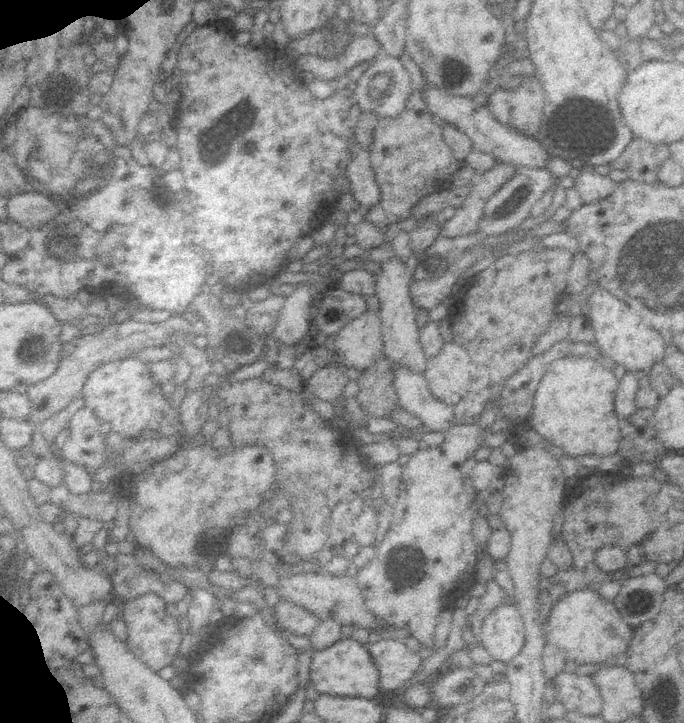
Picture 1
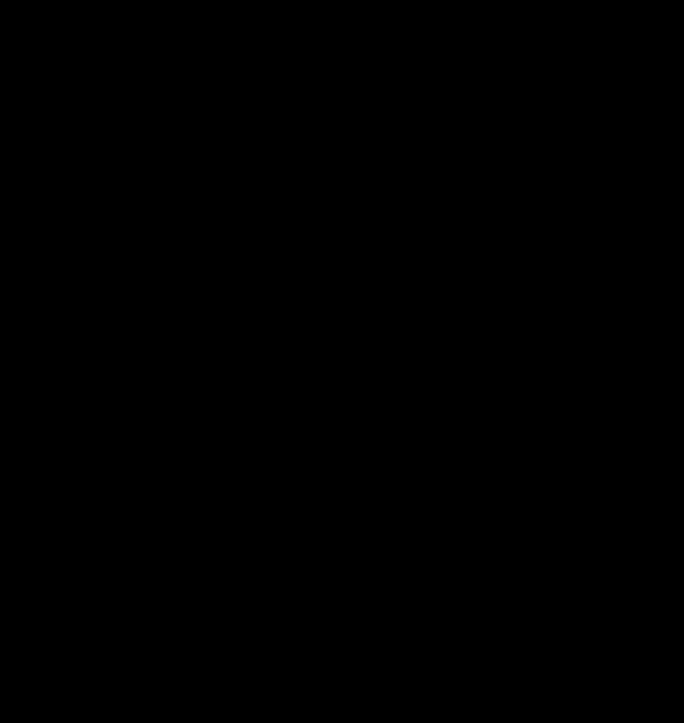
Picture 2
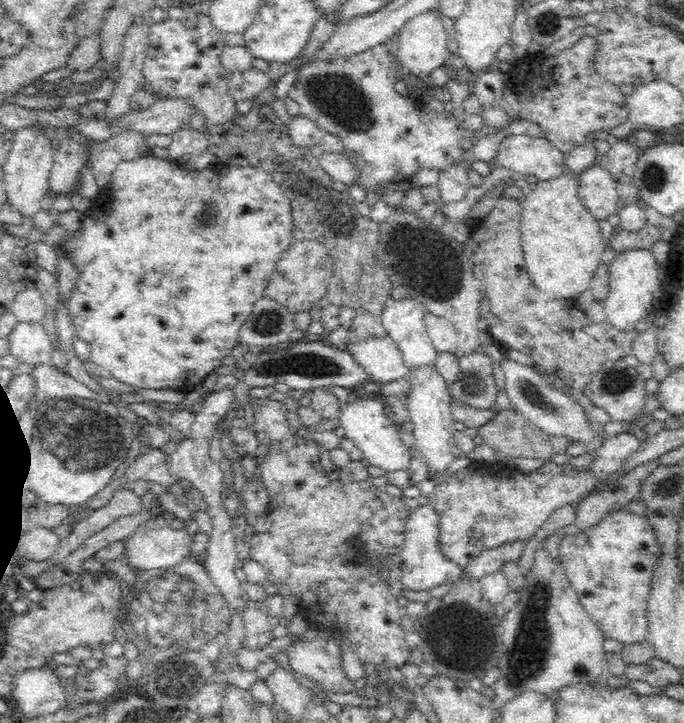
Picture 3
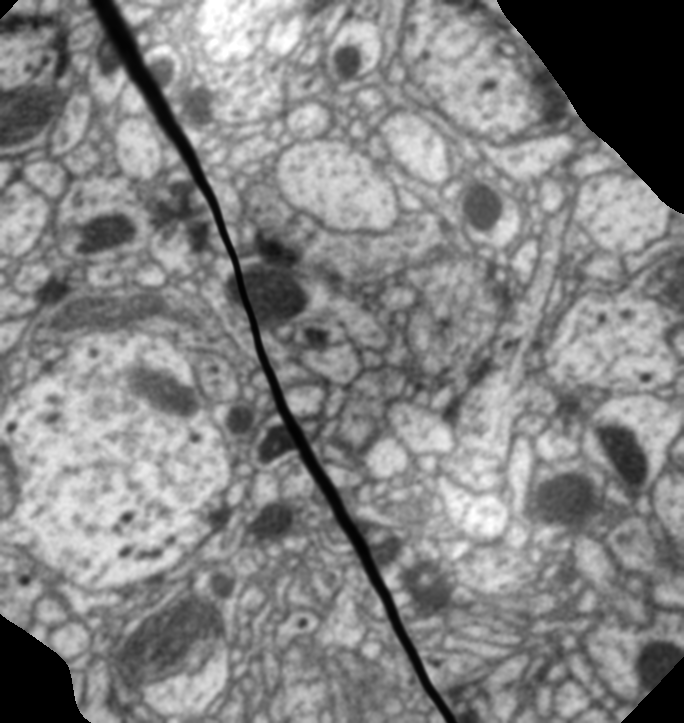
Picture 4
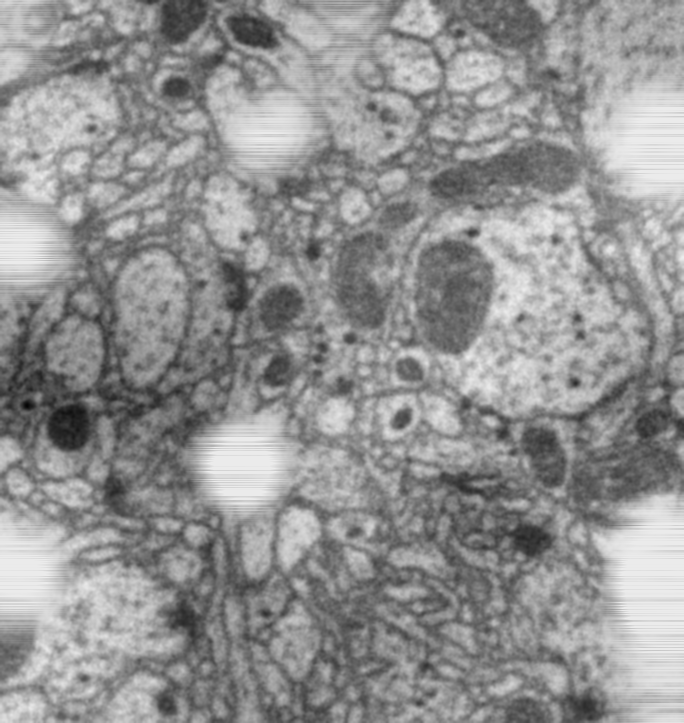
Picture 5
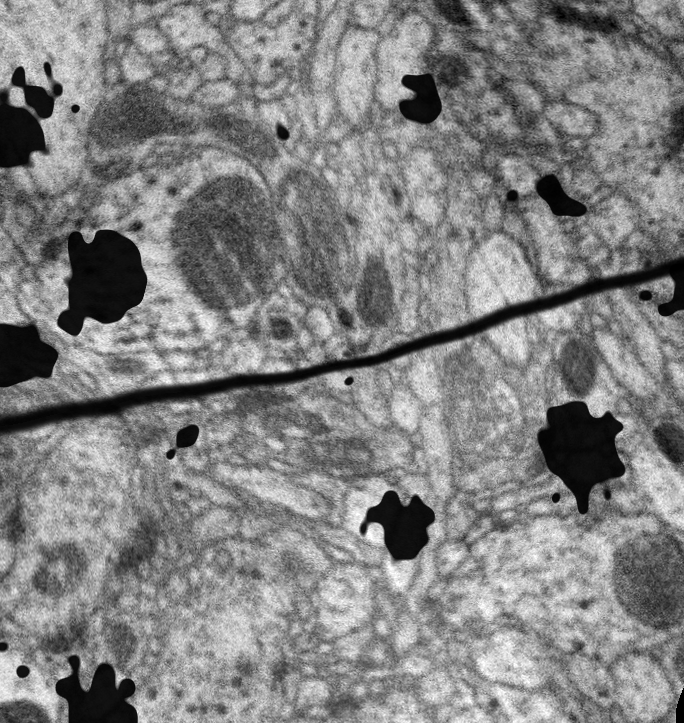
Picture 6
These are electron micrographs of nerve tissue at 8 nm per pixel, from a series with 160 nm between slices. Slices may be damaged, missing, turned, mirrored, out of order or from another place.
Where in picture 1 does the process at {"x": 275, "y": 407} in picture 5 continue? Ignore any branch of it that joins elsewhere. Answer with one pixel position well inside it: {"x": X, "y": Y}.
{"x": 413, "y": 392}

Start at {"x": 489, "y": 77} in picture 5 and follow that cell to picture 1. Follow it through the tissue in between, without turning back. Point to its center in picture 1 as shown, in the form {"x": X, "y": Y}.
{"x": 344, "y": 716}

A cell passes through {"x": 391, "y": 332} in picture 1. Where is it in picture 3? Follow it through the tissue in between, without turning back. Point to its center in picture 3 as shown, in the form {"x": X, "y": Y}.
{"x": 429, "y": 404}

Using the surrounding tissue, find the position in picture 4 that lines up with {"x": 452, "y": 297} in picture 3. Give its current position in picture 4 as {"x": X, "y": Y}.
{"x": 311, "y": 299}

